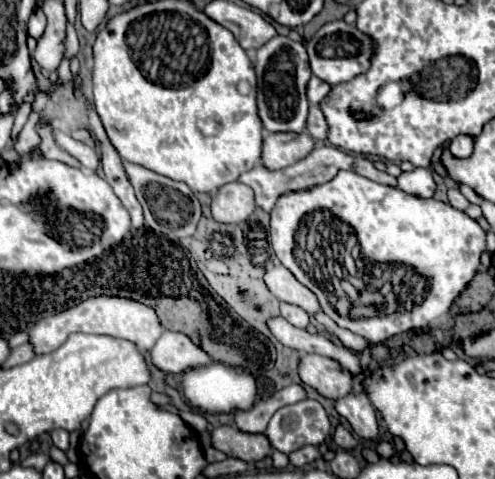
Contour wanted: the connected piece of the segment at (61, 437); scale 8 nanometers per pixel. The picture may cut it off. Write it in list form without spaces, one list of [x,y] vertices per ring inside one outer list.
[[[55,429],[55,431],[51,433],[51,441],[53,441],[53,445],[59,447],[61,451],[67,451],[67,447],[69,447],[69,433],[67,433],[65,429]]]

